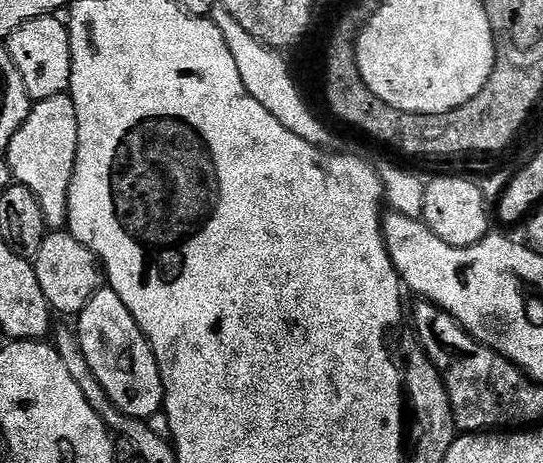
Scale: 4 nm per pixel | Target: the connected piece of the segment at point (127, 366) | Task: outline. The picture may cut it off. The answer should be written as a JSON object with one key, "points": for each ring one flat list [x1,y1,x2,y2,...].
{"points":[[103,288,91,296,87,308,83,308,76,319,75,331,79,344,82,345,83,354,87,358,87,363,91,366,91,371,99,380,110,396,110,400,129,417,147,420,152,414,162,413,165,400,165,389,161,383,161,373,155,360,155,352,151,344,145,338,145,334,139,328,135,316,119,300,119,296,111,288]]}

